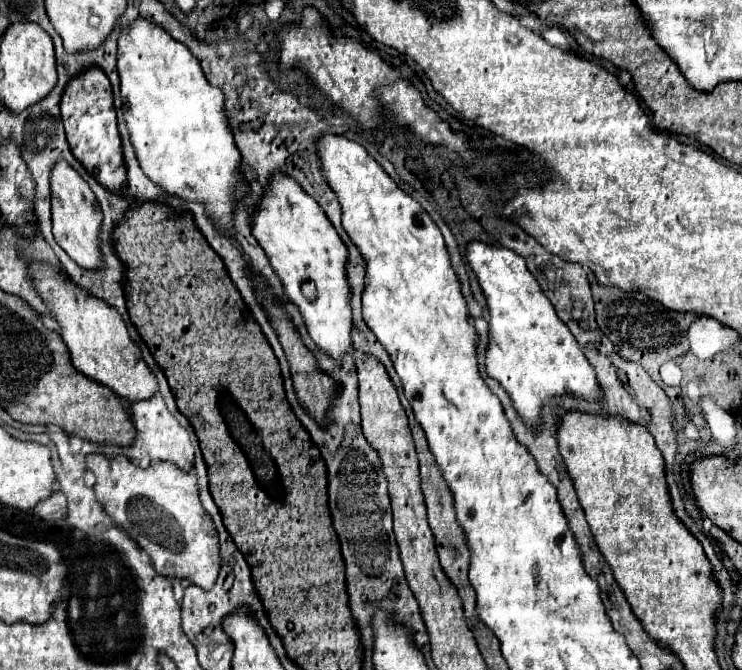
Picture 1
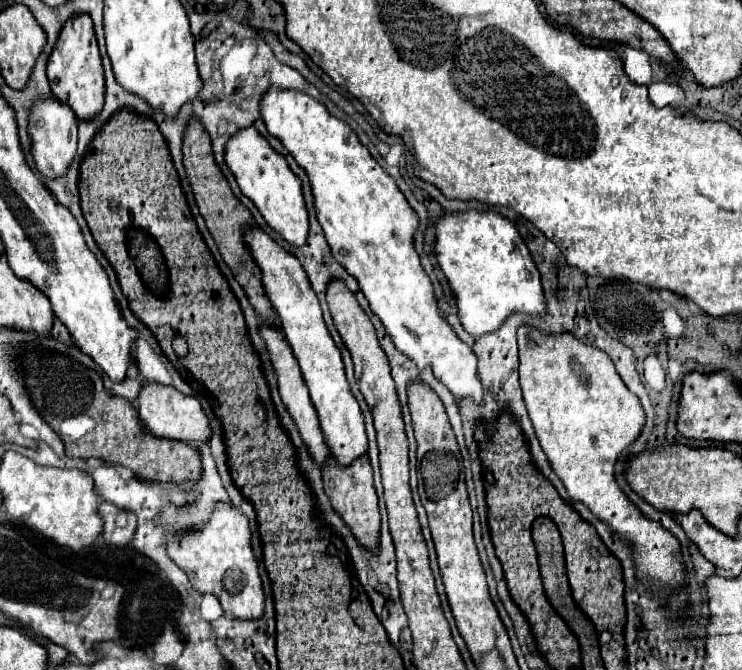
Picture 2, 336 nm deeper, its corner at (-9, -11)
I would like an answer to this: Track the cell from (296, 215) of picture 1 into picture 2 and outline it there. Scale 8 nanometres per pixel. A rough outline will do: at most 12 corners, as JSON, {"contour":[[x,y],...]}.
{"contour":[[249,127],[225,163],[241,193],[289,245],[303,247],[301,179]]}

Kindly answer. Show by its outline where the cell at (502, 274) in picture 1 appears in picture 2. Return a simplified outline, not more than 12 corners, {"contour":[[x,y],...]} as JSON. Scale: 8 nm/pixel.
{"contour":[[497,213],[437,223],[437,263],[473,337],[545,315],[539,271]]}

